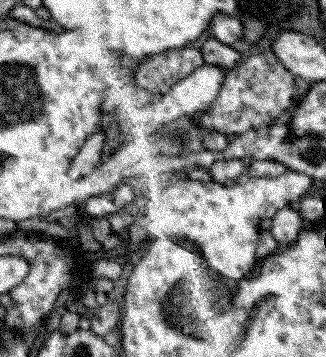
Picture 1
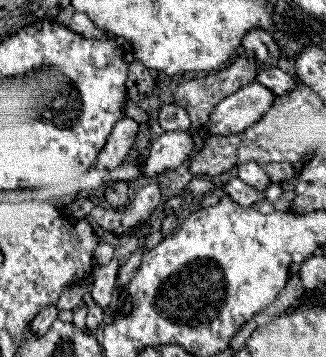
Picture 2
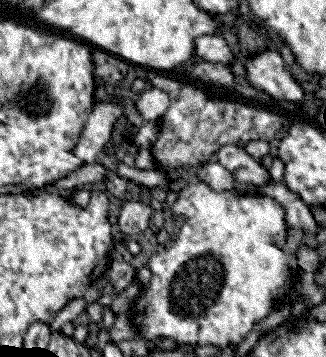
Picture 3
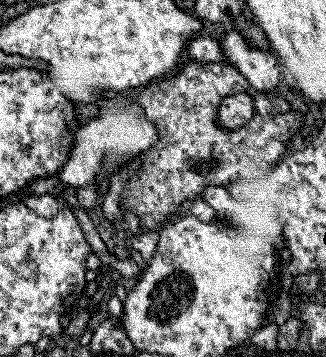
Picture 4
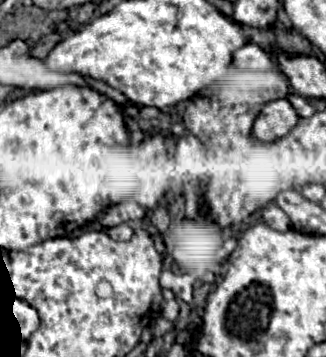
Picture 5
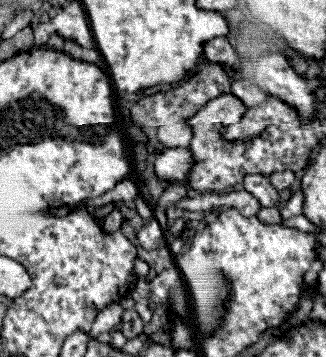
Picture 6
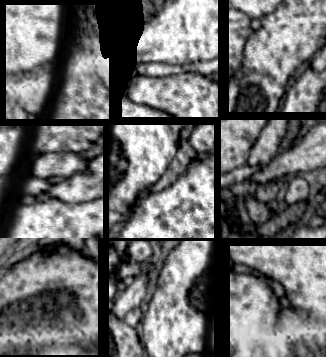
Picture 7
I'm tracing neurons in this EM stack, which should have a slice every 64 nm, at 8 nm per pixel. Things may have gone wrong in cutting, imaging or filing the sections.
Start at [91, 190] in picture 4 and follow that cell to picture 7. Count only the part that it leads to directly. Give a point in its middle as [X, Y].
[266, 193]

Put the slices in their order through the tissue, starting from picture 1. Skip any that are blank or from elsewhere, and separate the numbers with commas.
1, 7, 2, 6, 3, 5, 4

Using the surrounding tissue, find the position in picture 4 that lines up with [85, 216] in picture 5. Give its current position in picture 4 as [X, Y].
[15, 193]

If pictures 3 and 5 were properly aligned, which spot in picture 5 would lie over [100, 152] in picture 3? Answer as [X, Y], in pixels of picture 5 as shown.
[162, 199]

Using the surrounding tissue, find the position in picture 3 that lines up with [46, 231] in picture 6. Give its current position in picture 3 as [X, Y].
[8, 215]

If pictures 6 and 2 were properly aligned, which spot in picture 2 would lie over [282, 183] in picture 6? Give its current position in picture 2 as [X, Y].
[277, 173]

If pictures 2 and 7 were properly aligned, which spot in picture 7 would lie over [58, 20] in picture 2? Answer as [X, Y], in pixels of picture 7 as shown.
[68, 248]

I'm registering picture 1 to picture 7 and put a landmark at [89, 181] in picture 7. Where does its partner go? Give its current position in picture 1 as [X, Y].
[277, 156]

